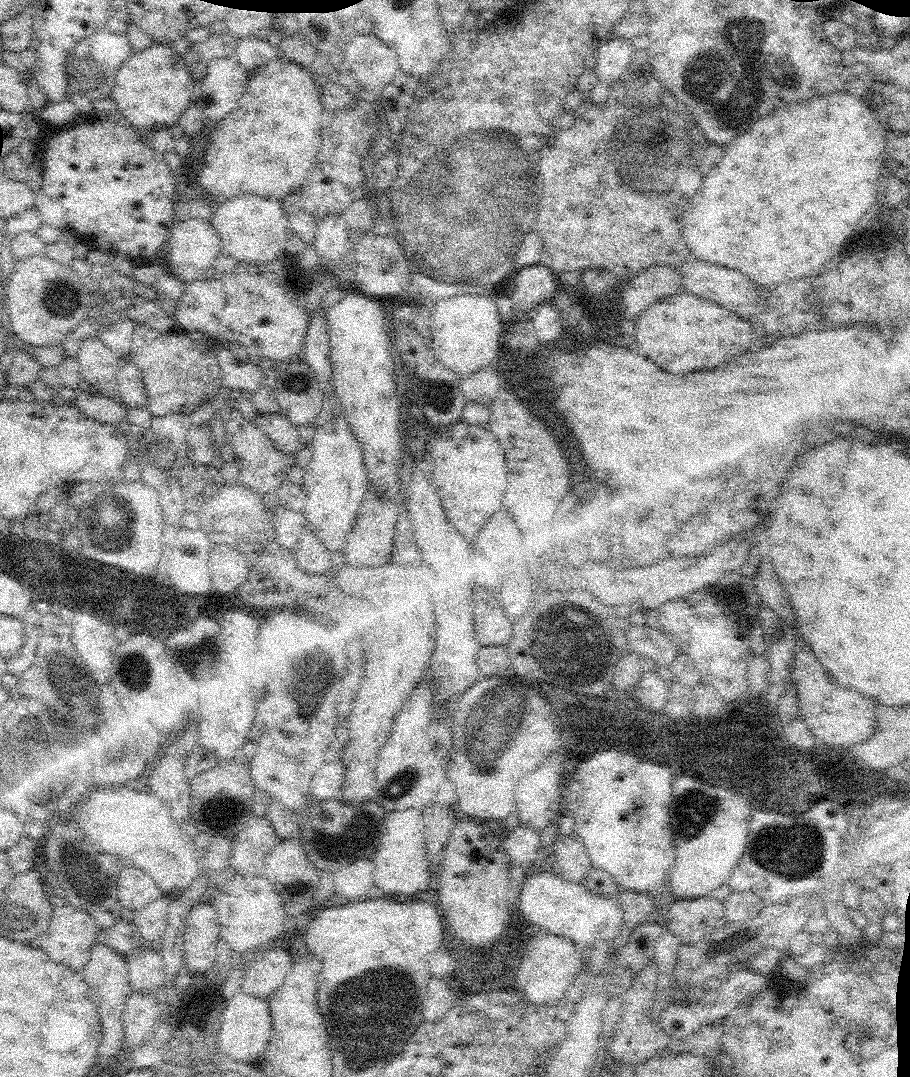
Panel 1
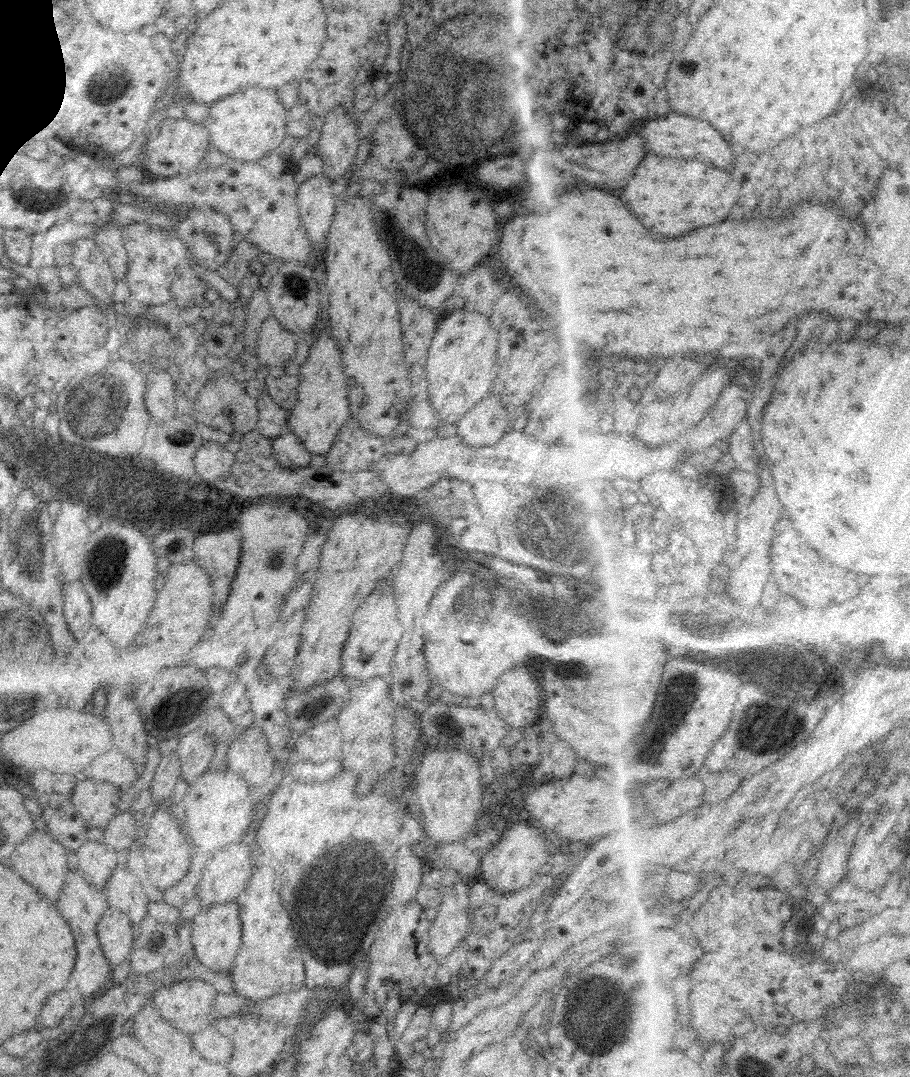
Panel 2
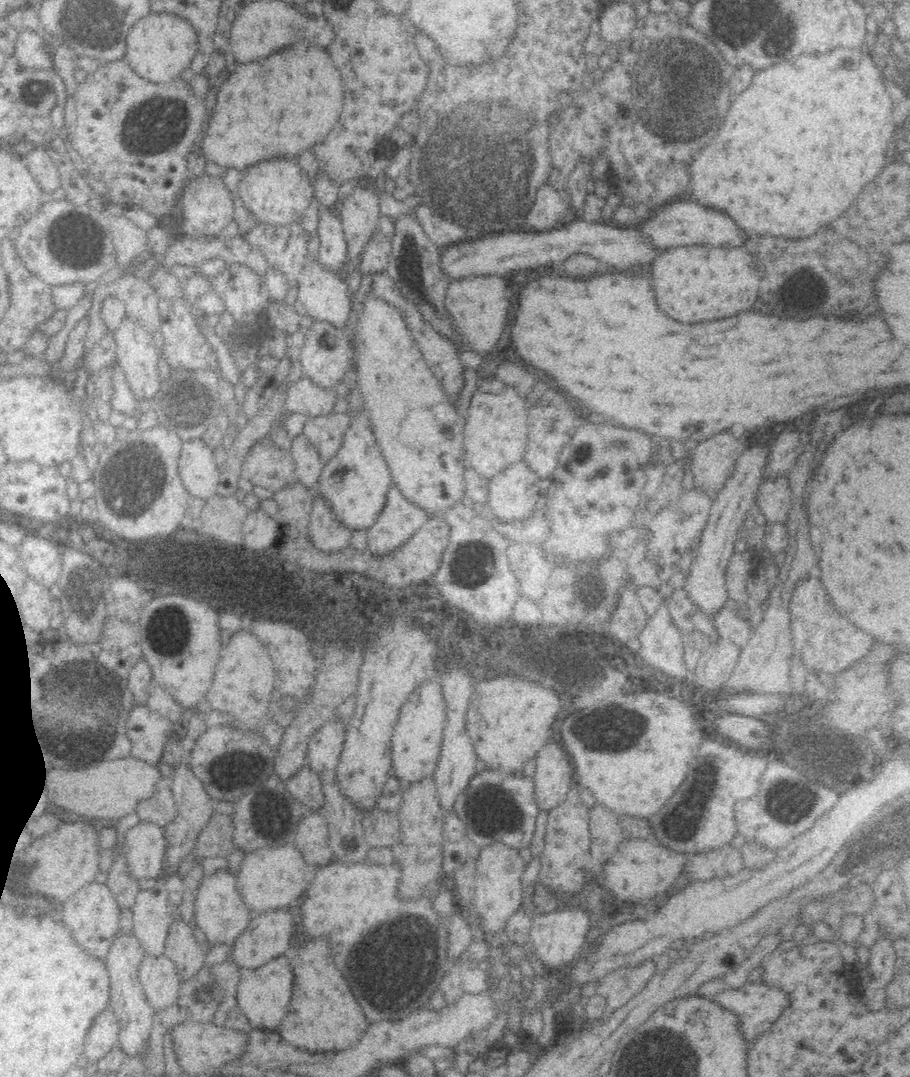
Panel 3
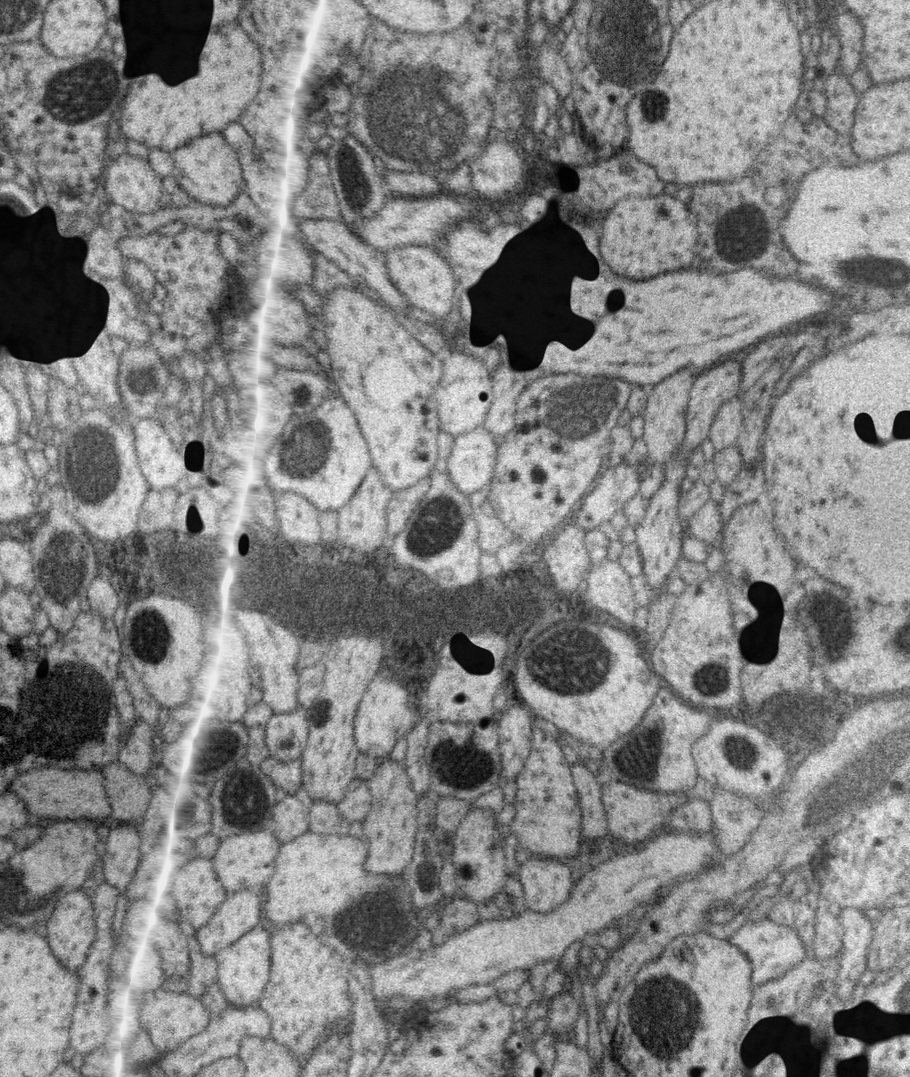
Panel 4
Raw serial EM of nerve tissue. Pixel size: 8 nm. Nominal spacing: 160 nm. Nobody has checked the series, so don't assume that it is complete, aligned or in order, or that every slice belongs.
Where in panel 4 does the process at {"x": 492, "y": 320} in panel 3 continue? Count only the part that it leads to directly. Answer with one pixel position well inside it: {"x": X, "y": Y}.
{"x": 426, "y": 279}

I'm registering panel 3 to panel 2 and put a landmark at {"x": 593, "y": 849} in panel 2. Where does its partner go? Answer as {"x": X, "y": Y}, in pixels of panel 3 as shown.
{"x": 643, "y": 909}

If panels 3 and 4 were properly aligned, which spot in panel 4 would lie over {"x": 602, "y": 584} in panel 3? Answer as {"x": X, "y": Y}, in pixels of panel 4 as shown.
{"x": 563, "y": 532}

